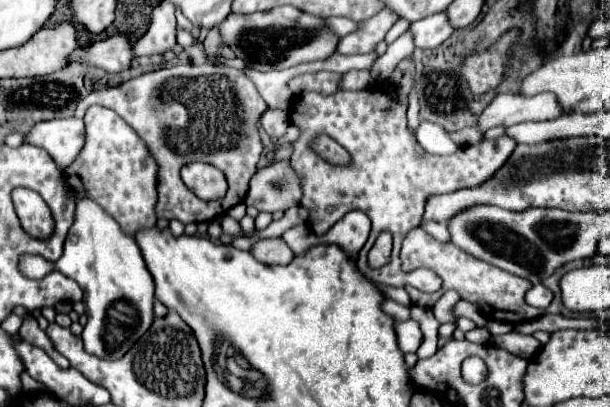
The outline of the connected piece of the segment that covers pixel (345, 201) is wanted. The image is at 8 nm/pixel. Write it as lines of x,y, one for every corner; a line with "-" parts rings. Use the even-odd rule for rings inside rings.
383,81
379,85
373,85
373,87
367,87
367,89
361,89
361,91
341,91
339,95
321,95
321,93
311,91
311,93
303,93
301,99
305,103
305,111
299,111
301,117
291,117
291,123
295,127
299,127
301,135
293,143
293,155
291,155
289,163
291,163
291,169
301,179
301,191
303,191
301,207
305,207
309,211
307,225
311,227
311,231
315,235
325,235
345,215
345,211
353,211
353,209
363,211
371,219
371,233
369,233
369,239
367,239
365,247
361,249
359,259
357,259
357,269
367,279
373,279
375,283
385,283
385,285
393,285
393,287
413,285
423,293
433,293
439,290
442,286
442,280
435,272
425,268
416,270
416,274
407,274
401,271
401,265
399,265
401,241
415,227
415,223
421,221
423,205
425,205
429,195
449,193
449,191
457,191
461,187
475,187
475,183
481,183
483,179
489,179
489,175
493,175
493,171
497,171
497,167
501,167
505,163
505,159
513,153
513,149
517,145
515,139
503,135
503,137
497,137
493,141
481,141
475,143
475,145
459,147
453,155
447,155
447,157
431,155
431,153
423,151
423,147
415,139
415,133
409,129
409,125
407,125
407,107
399,99
399,93
397,93
395,85
389,83
389,81
-
321,133
331,135
339,145
343,145
351,153
351,165
343,165
343,167
329,165
327,161
323,161
321,157
317,157
309,149
311,139
315,135
321,135
-
383,229
391,231
391,235
393,235
391,259
389,259
387,265
383,265
379,269
371,269
367,265
367,253
371,249
371,243
377,239
377,235

